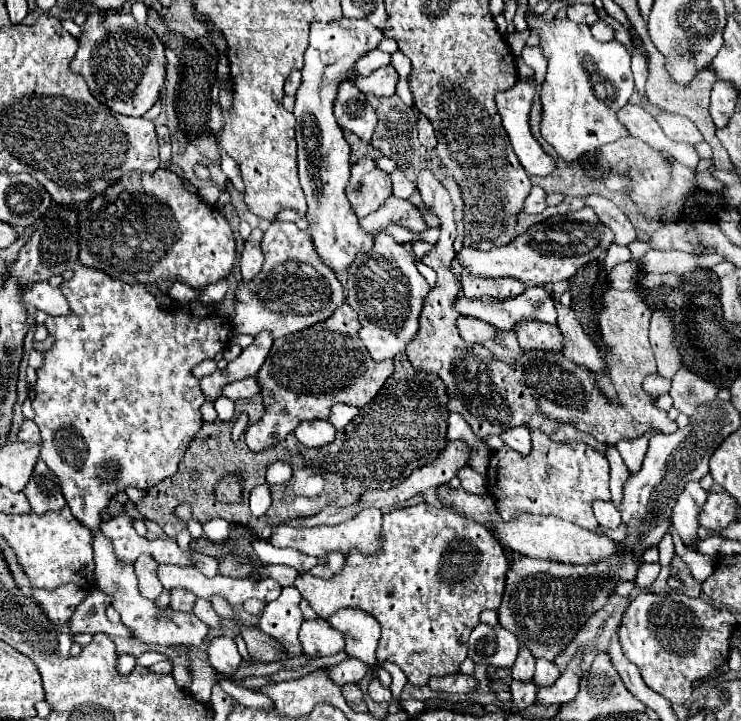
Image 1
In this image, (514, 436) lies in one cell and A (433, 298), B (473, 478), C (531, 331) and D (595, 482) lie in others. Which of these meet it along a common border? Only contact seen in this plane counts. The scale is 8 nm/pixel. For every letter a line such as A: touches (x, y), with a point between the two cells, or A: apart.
A: touches (513, 427)
B: apart
C: apart
D: touches (518, 450)

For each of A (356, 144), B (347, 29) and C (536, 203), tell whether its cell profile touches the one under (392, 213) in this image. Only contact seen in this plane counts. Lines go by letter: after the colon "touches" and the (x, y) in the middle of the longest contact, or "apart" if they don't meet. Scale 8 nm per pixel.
A: apart
B: touches (388, 224)
C: apart

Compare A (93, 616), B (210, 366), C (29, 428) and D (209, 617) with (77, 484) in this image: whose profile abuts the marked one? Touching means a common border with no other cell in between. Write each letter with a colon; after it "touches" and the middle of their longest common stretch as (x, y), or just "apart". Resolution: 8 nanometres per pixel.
A: touches (106, 593)
B: touches (196, 365)
C: touches (38, 430)
D: touches (200, 619)

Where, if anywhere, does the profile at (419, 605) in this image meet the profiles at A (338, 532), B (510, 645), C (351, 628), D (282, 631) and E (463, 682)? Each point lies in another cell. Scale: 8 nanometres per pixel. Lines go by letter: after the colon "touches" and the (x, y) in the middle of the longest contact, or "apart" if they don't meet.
A: touches (381, 544)
B: touches (468, 639)
C: touches (372, 616)
D: touches (298, 591)
E: touches (441, 676)

